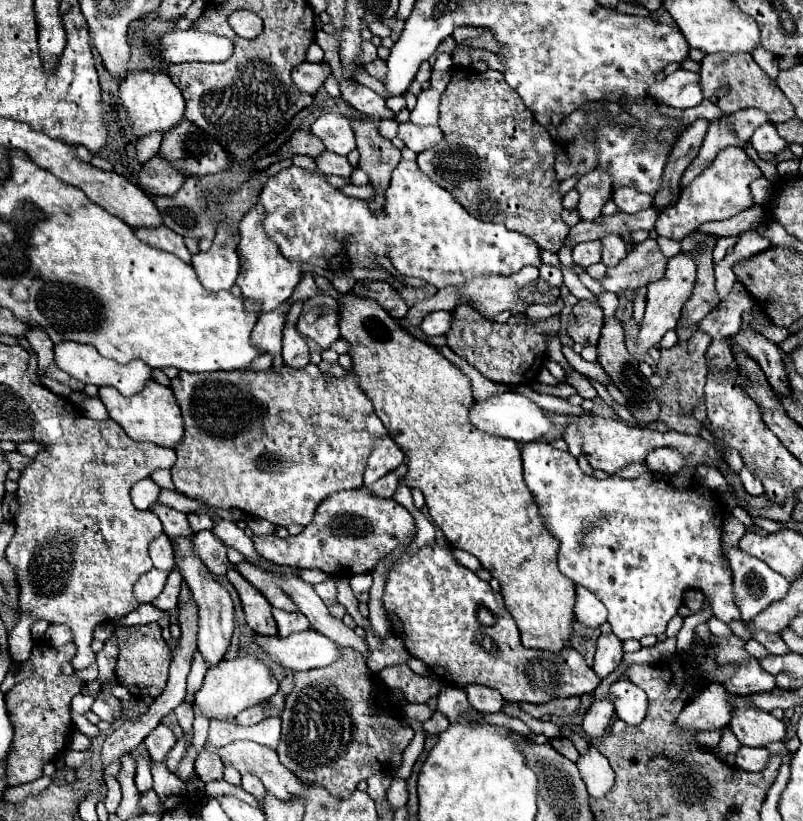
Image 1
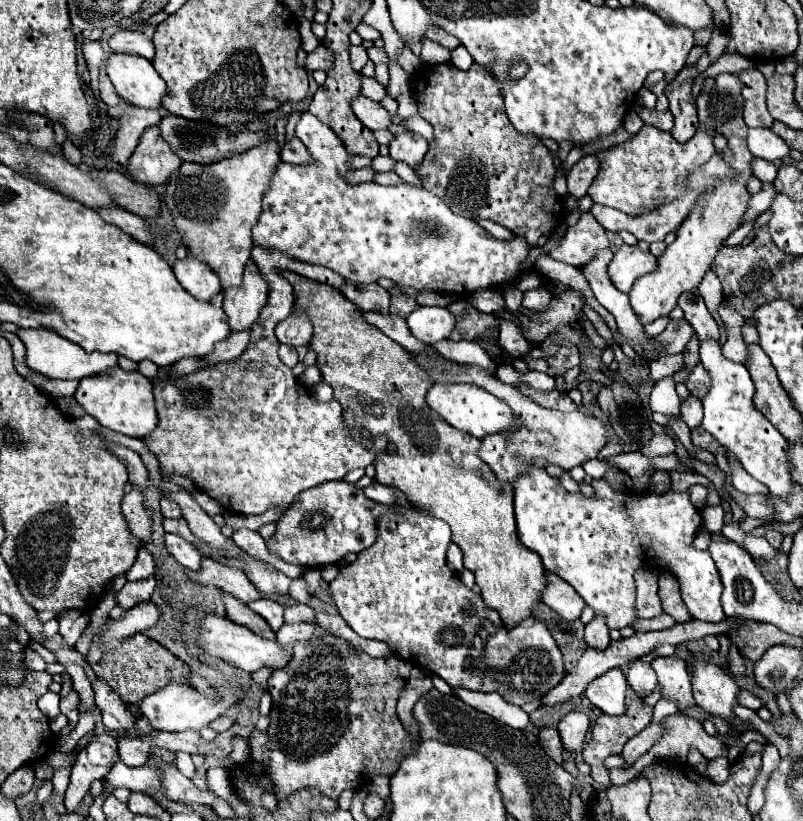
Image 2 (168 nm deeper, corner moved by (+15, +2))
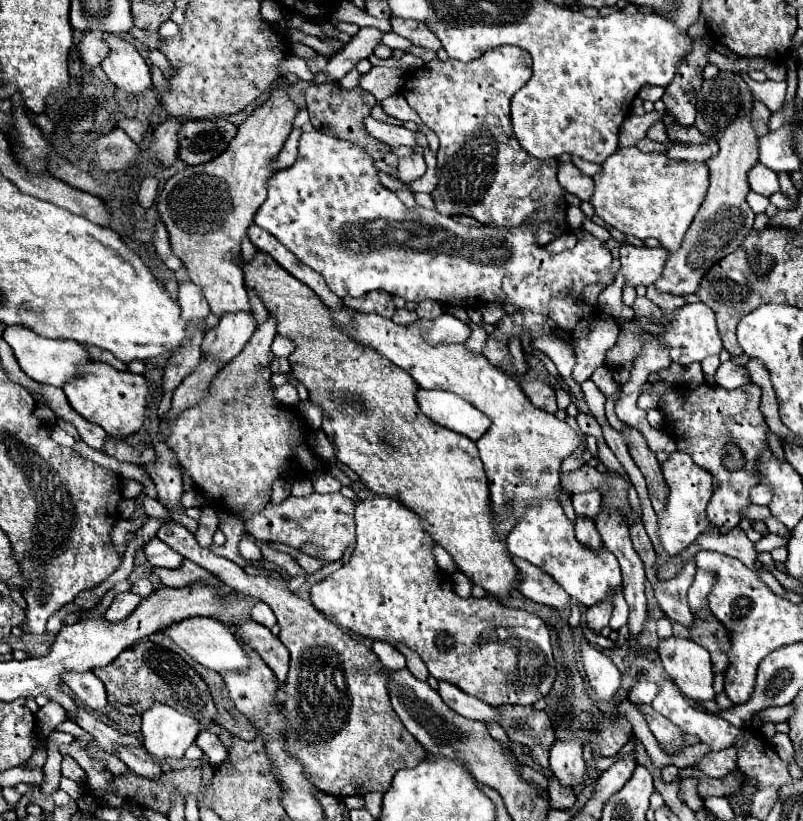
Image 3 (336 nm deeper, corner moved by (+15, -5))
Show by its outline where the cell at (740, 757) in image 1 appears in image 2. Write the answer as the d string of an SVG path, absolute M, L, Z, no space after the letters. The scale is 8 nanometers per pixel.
M674 714L674 716L664 718L662 724L666 726L664 738L662 738L650 752L646 752L644 756L640 756L640 758L634 762L634 766L630 766L630 768L614 768L614 770L612 770L612 782L614 782L614 784L624 784L624 782L632 780L634 776L640 774L640 770L642 770L644 766L648 766L648 764L654 762L656 758L674 758L674 760L682 760L682 762L684 762L690 746L698 748L698 750L704 754L704 758L708 758L708 760L714 760L714 758L720 758L720 756L726 756L726 758L728 758L728 750L724 748L722 740L716 738L716 736L708 736L708 734L704 732L702 724L696 722L694 718L688 718L688 716L684 716L684 714Z

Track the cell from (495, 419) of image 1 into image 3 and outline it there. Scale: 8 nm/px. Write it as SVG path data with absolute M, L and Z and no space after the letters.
M418 389L416 401L428 419L450 431L466 435L472 441L478 441L490 427L490 419L482 411L450 391Z

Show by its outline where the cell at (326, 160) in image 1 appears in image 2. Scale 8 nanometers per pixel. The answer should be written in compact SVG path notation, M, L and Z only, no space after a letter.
M292 138L290 142L286 142L286 146L280 152L280 158L282 158L282 162L290 162L290 164L308 164L308 162L312 162L310 152L306 150L306 146L298 138Z

